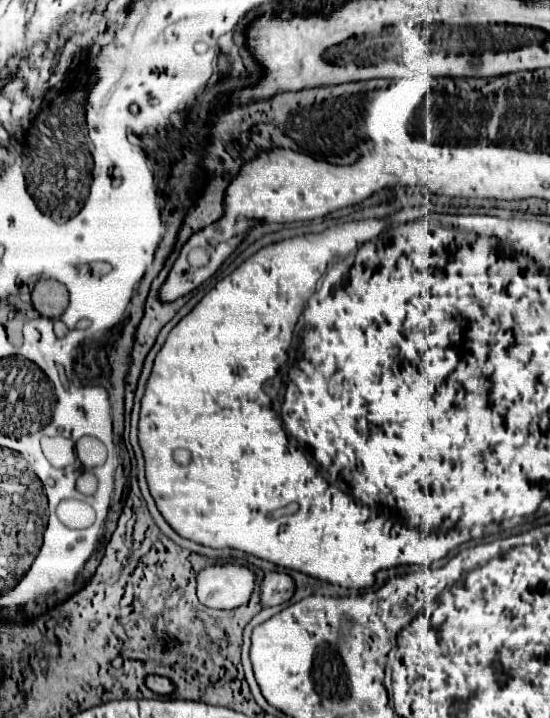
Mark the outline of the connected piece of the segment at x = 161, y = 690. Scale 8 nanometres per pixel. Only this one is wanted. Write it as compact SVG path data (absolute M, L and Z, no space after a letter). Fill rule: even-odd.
M149 676L147 680L147 686L155 692L155 694L161 694L161 696L171 696L175 692L175 684L165 678L165 676Z

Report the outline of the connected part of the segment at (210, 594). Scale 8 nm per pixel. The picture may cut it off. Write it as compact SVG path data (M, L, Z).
M241 562L205 566L197 574L197 598L207 608L233 610L249 602L255 580L255 572Z

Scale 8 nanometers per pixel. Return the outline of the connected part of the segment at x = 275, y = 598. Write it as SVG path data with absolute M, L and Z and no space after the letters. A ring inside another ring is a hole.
M267 572L261 582L261 602L263 606L277 606L289 602L295 594L295 580L285 572Z

